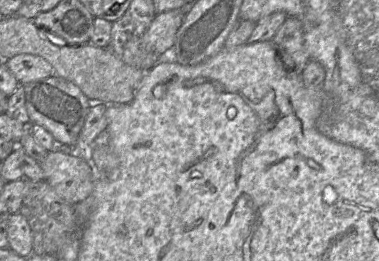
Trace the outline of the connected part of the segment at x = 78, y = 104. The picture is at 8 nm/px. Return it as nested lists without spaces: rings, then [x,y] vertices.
[[[53,75],[24,85],[25,106],[30,124],[40,125],[56,142],[75,147],[84,126],[91,101],[74,83]]]

